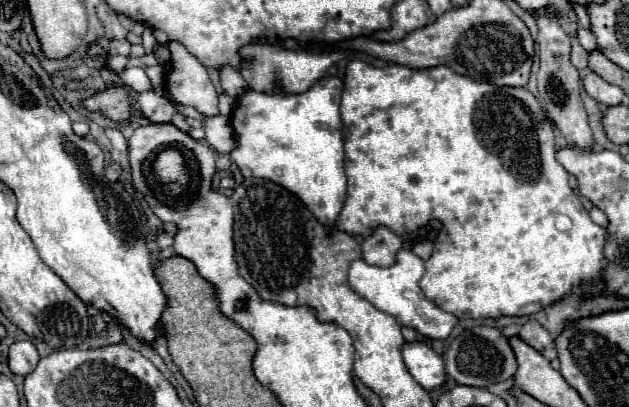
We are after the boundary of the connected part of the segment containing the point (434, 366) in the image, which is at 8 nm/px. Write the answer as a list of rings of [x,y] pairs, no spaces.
[[[424,340],[404,342],[402,356],[404,356],[404,364],[408,366],[410,374],[424,390],[432,390],[432,388],[444,384],[444,380],[446,380],[444,362],[430,348],[430,344],[426,344]]]

